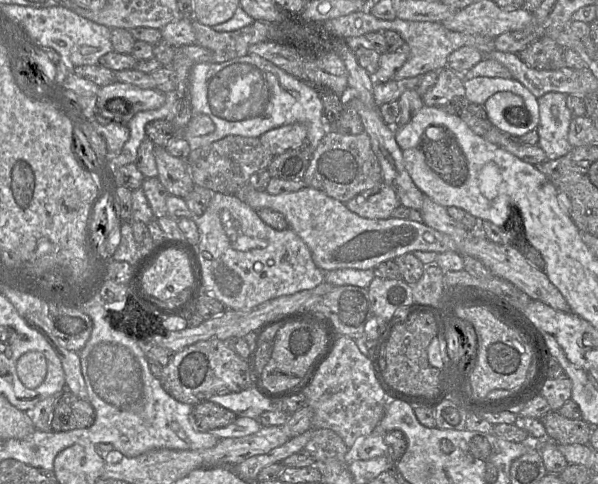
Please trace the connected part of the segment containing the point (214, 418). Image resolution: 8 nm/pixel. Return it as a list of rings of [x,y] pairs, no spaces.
[[[211,401],[200,402],[193,407],[190,423],[195,430],[208,432],[224,428],[235,421],[237,415],[231,410]]]

